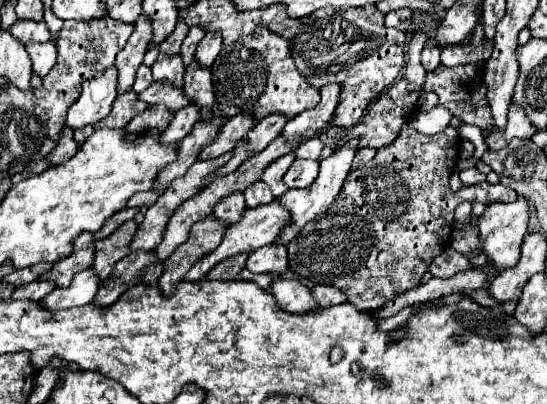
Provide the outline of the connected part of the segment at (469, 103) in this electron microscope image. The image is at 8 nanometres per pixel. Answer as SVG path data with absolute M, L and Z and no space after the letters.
M439 65L435 71L429 71L423 83L423 91L433 91L439 97L439 105L447 107L453 115L461 117L465 123L479 127L483 133L484 140L489 137L485 135L488 128L495 127L494 120L490 113L487 102L487 87L483 83L483 69L477 67L477 71L473 73L473 81L471 81L471 65L459 65L459 67L445 67Z

